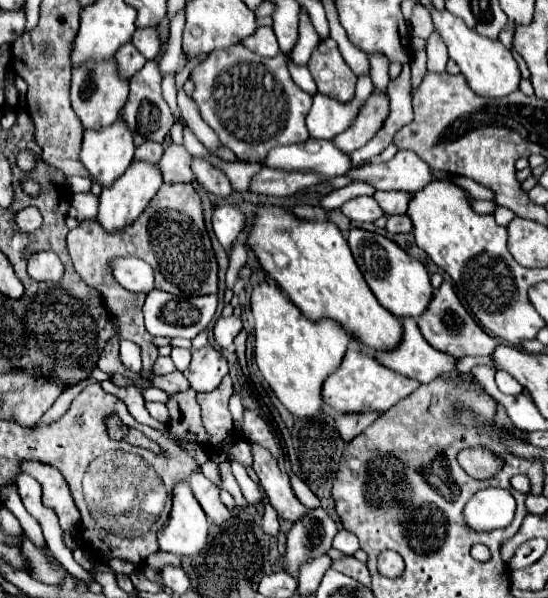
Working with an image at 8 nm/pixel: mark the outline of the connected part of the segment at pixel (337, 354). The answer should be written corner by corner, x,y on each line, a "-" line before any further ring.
259,281
253,287
251,311
255,319
255,361
261,375
295,417
315,417
323,403
321,385
339,367
349,345
349,335
329,317
309,321
297,305
267,281

